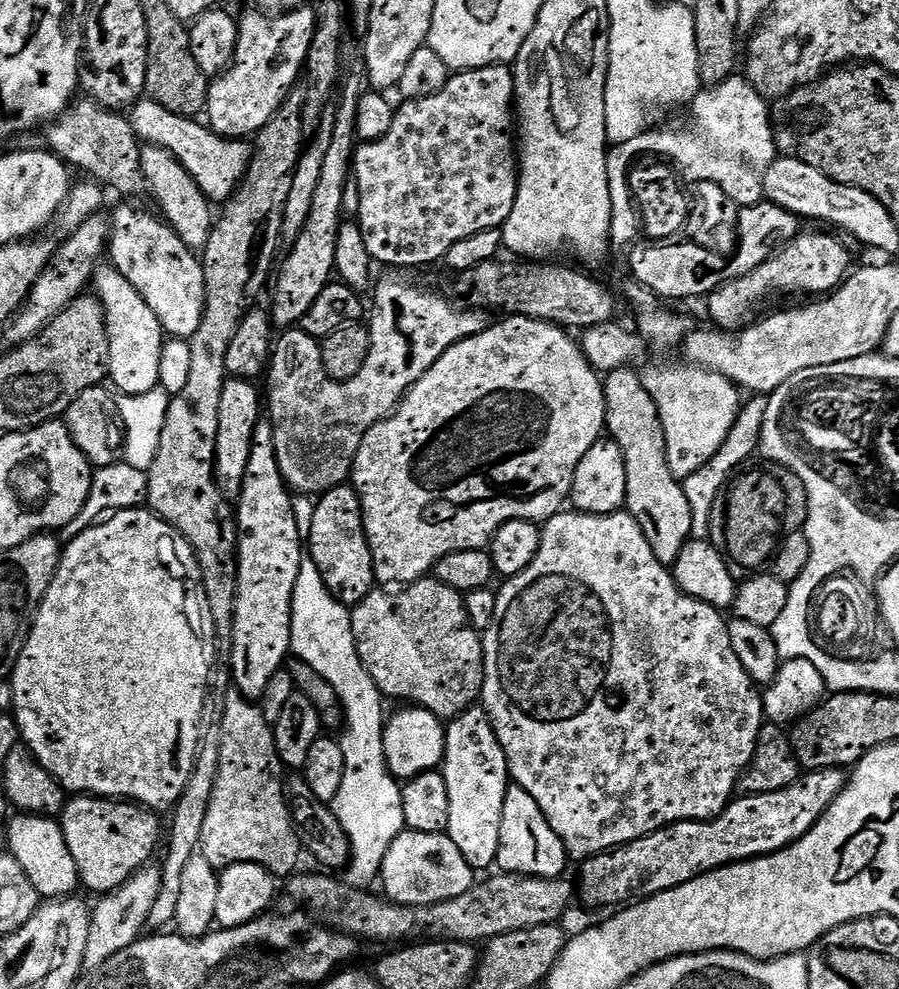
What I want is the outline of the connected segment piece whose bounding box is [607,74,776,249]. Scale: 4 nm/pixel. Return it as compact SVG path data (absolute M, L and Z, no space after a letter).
M733 74L718 84L707 85L697 92L690 101L690 114L694 129L682 128L676 132L666 130L645 130L626 142L613 145L608 152L607 158L607 180L611 188L611 234L609 236L611 245L616 249L627 249L636 239L636 212L637 205L630 202L627 193L623 192L624 167L629 164L629 158L638 151L651 150L656 155L666 156L670 160L684 167L685 173L706 177L725 196L734 199L740 206L749 207L763 201L764 198L764 174L771 167L776 158L775 129L771 122L771 109L767 100L754 90L749 81L740 74Z

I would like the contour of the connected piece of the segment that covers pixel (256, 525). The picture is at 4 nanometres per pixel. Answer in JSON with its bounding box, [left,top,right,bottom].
[230,422,302,702]

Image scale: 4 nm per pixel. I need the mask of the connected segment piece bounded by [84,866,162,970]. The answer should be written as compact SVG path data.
M145 866L135 872L126 883L114 891L101 895L100 900L91 909L90 936L86 942L84 954L84 968L91 970L102 966L116 952L126 950L135 940L141 939L145 931L148 915L154 908L154 902L160 893L162 884L162 871L159 867Z

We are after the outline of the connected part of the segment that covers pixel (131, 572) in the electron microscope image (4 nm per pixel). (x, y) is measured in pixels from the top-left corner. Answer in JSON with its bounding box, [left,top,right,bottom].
[10,507,217,810]

